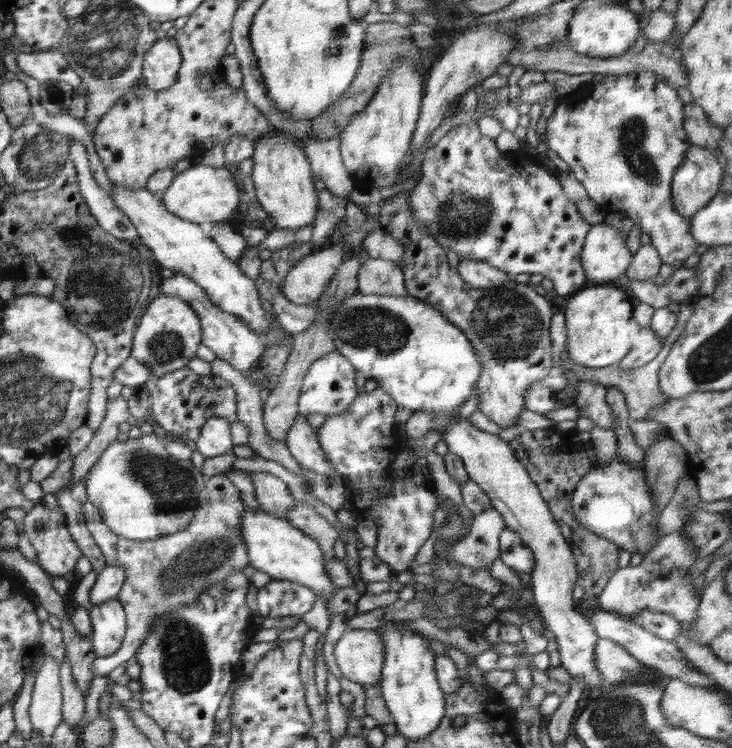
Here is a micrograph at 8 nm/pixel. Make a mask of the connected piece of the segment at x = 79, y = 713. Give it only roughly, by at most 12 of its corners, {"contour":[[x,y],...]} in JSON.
{"contour":[[68,656],[59,667],[62,721],[74,730],[85,700],[75,686]]}

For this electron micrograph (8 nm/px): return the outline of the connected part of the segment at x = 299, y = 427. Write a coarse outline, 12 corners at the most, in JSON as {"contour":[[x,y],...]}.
{"contour":[[298,413],[285,444],[301,467],[320,474],[334,468],[308,424]]}

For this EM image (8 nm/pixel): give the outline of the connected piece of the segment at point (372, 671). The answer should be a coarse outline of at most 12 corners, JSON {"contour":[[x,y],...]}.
{"contour":[[345,631],[334,646],[342,676],[377,686],[384,641]]}

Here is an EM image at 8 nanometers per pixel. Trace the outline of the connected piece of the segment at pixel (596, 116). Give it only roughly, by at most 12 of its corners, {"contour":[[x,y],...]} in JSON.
{"contour":[[604,75],[542,127],[606,215],[674,270],[699,243],[671,184],[693,144],[675,88]]}

